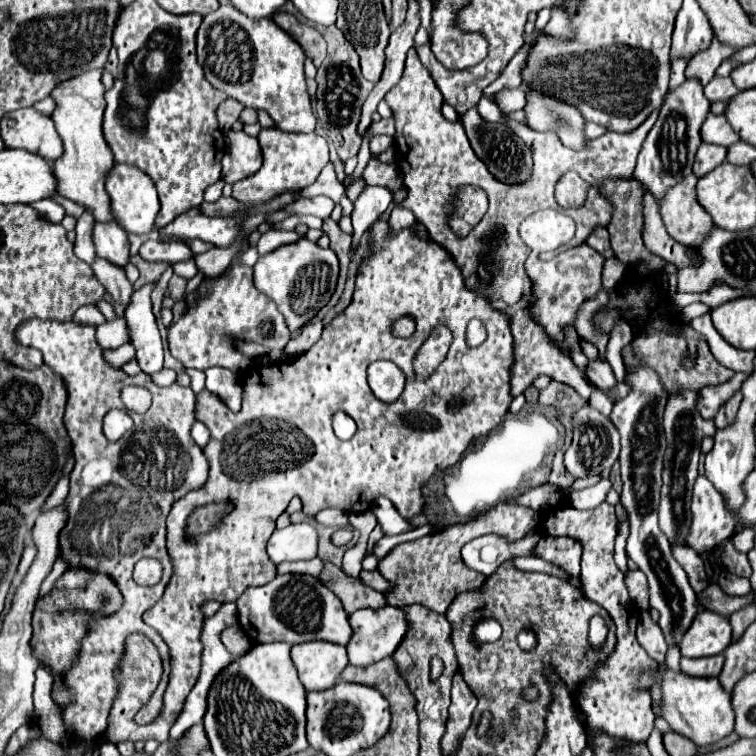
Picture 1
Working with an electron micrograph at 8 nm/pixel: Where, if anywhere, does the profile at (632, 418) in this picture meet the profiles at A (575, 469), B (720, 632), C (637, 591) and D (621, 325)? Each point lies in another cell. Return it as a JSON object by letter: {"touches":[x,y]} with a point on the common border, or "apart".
{"A":{"touches":[620,438]},"B":{"touches":[687,629]},"C":{"touches":[647,585]},"D":{"touches":[622,360]}}

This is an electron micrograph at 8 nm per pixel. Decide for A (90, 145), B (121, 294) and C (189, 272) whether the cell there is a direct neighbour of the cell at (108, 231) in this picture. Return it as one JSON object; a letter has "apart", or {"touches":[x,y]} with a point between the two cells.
{"A":{"touches":[105,222]},"B":{"touches":[110,262]},"C":"apart"}

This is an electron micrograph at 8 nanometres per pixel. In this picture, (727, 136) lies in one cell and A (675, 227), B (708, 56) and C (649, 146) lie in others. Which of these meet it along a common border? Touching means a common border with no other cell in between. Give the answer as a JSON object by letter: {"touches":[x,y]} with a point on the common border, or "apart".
{"A":"apart","B":"apart","C":{"touches":[701,126]}}

